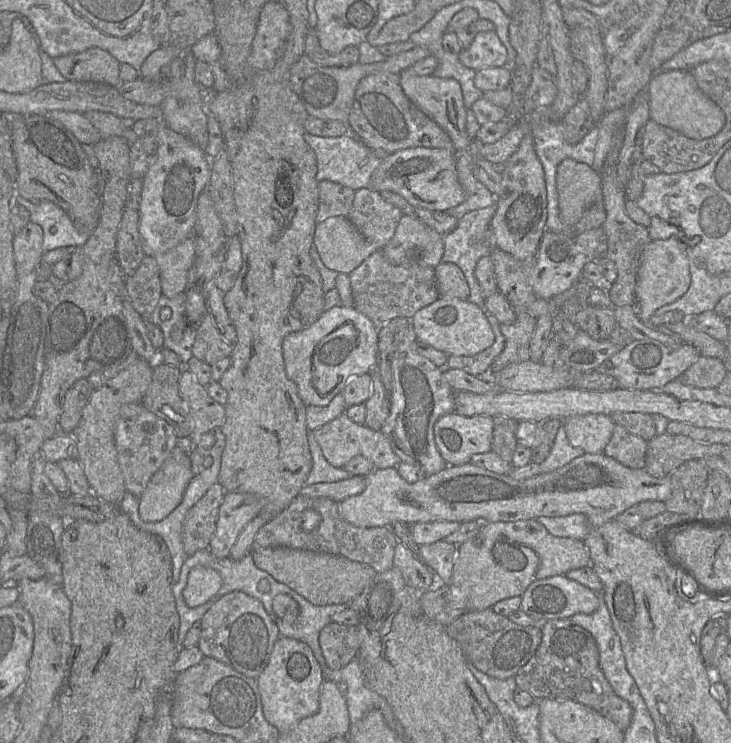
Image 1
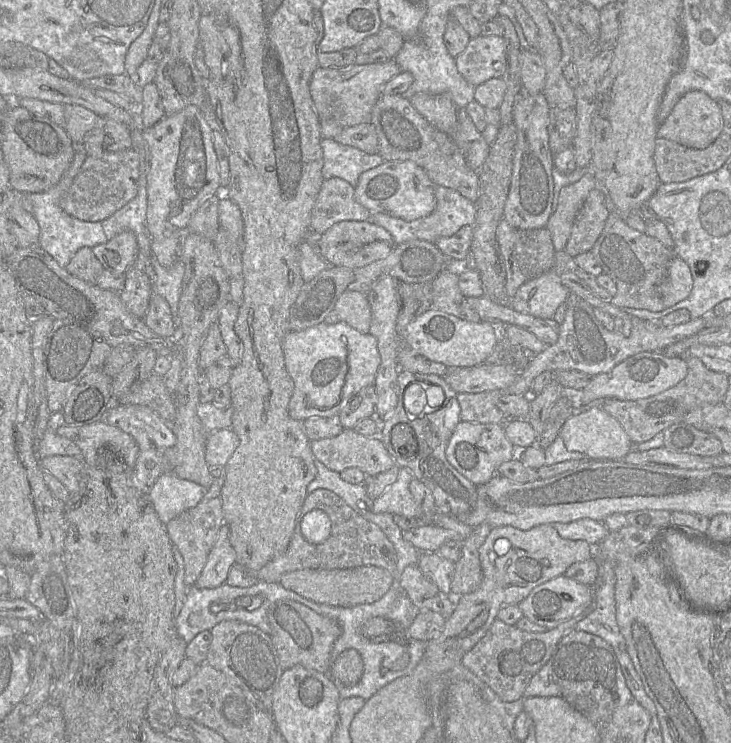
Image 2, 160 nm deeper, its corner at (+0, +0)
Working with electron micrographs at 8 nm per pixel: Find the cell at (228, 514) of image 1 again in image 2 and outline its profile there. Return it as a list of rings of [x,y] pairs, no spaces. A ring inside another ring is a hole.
[[[224,523],[197,582],[197,588],[216,588],[226,583],[231,567],[236,563],[236,552],[230,543],[229,528]]]

